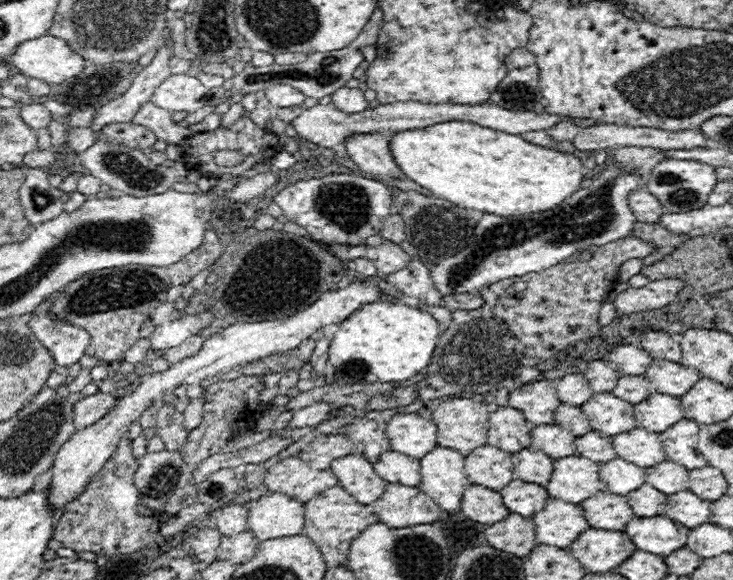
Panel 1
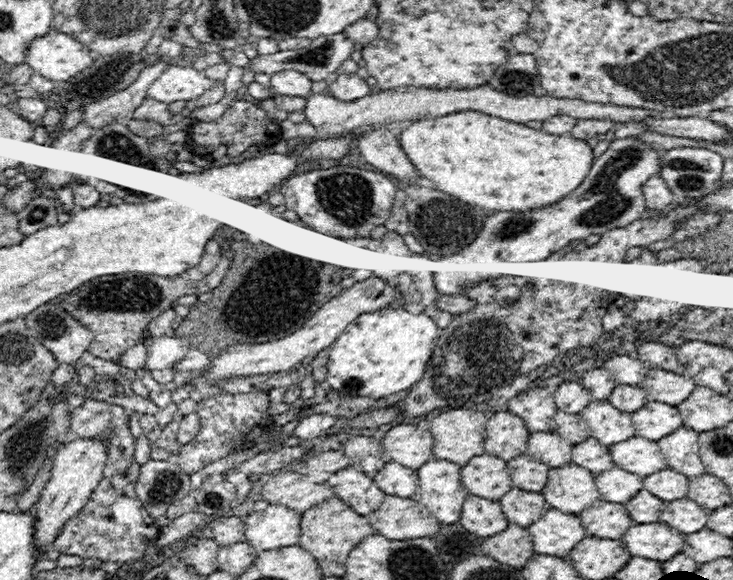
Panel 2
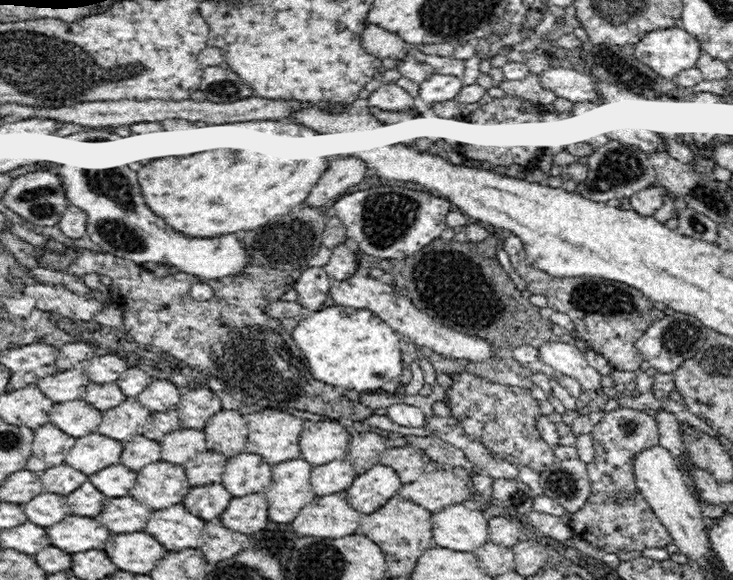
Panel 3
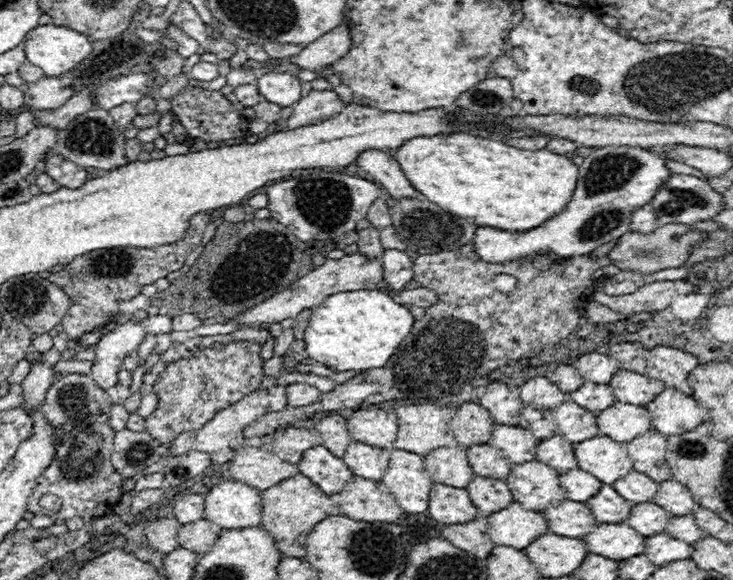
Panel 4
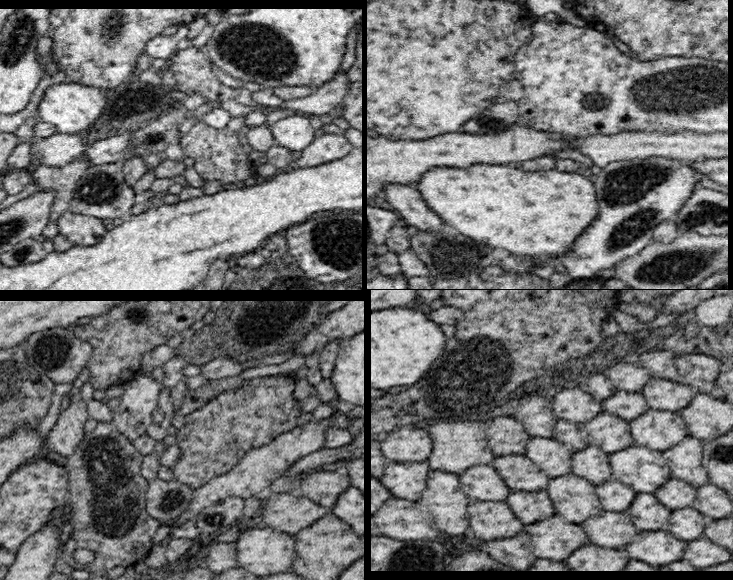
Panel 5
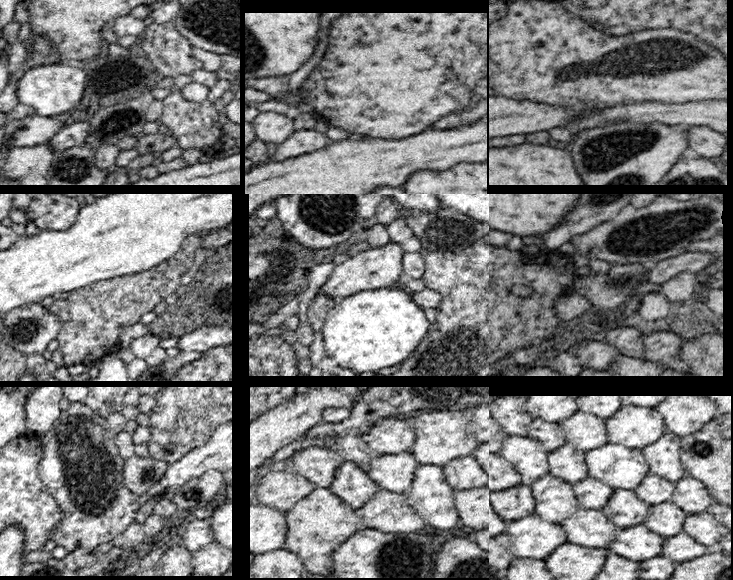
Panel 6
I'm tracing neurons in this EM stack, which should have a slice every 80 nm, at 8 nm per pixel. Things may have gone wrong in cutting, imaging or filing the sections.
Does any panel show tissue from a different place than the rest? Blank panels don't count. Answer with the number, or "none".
none

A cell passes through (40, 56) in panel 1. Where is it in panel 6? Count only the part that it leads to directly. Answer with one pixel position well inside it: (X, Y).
(50, 89)

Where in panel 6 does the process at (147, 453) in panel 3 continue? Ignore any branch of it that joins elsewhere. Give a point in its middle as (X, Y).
(567, 462)

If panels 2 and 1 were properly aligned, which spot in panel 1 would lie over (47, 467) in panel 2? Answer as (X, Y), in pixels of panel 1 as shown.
(49, 459)

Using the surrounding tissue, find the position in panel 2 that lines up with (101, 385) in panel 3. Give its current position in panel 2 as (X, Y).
(630, 386)

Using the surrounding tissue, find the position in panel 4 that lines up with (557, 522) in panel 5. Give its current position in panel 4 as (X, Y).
(518, 509)

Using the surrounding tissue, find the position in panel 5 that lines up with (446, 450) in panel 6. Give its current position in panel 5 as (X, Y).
(460, 458)

